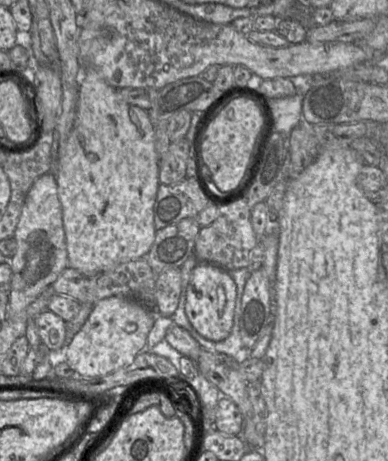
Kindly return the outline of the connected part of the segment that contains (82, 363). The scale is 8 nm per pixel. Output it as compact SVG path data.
M111 296L93 305L92 311L71 342L65 345L65 361L83 377L103 377L133 362L135 357L146 350L147 337L152 329L156 315L141 303L127 297Z

